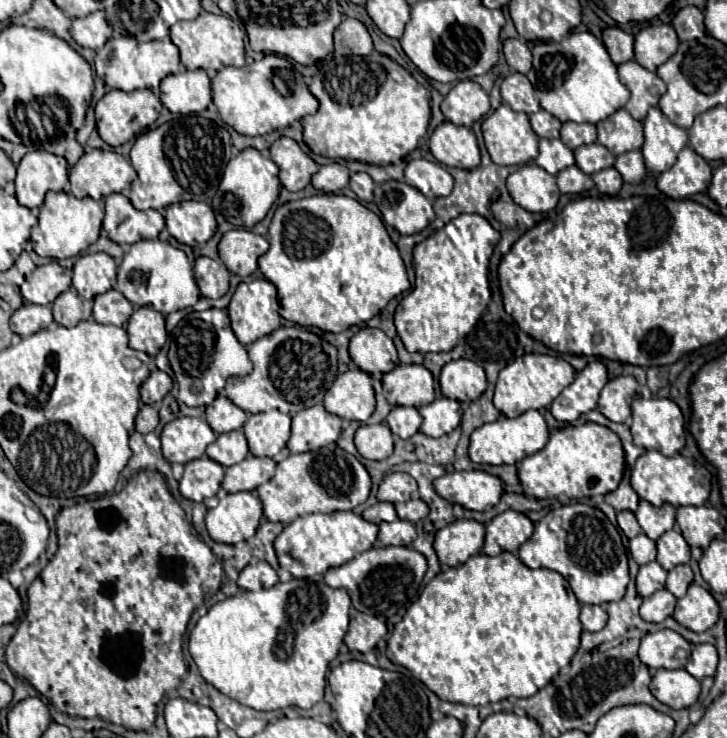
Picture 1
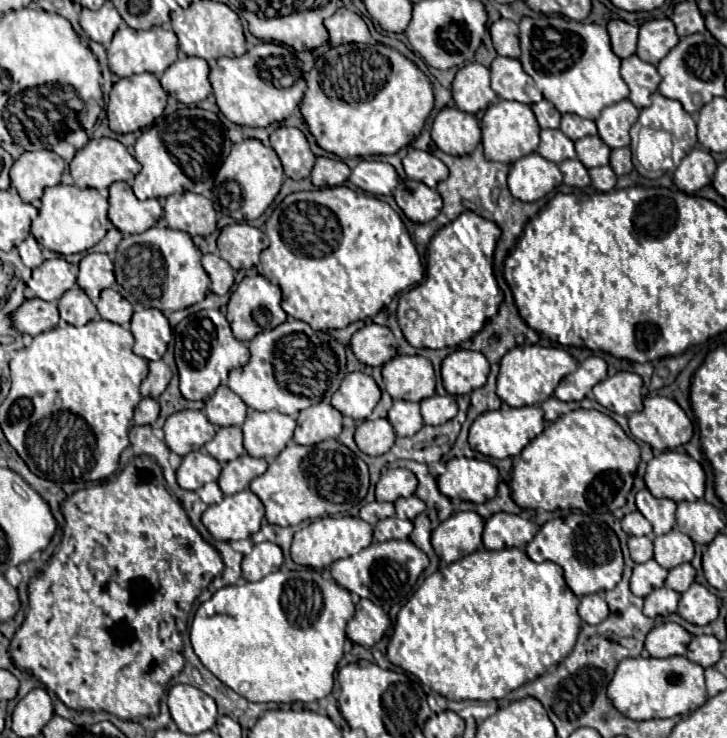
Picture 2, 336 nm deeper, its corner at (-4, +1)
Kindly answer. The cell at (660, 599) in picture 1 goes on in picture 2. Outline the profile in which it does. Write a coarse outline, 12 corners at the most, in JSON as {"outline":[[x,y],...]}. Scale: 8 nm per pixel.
{"outline":[[670,587],[644,597],[646,617],[676,613],[680,593]]}

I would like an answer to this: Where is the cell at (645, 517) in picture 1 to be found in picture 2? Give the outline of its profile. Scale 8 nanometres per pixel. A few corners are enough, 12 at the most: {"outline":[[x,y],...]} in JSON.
{"outline":[[648,489],[636,495],[638,511],[652,523],[654,535],[676,525],[676,503]]}

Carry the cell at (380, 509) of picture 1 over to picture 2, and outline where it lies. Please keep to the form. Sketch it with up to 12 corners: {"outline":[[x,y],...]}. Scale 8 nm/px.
{"outline":[[372,501],[360,509],[360,519],[376,525],[394,515],[392,503]]}

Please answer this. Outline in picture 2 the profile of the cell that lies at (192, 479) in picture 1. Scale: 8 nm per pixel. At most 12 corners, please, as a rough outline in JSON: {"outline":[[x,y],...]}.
{"outline":[[192,451],[176,471],[178,485],[196,491],[220,475],[206,451]]}

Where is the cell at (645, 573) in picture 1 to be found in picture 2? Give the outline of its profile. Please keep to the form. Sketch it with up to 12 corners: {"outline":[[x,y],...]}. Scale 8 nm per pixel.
{"outline":[[654,559],[632,571],[630,591],[646,597],[664,585],[668,571]]}

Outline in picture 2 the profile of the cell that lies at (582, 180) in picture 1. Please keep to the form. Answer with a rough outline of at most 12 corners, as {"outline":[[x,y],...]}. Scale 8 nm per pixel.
{"outline":[[578,159],[560,163],[564,183],[588,187],[588,169]]}

